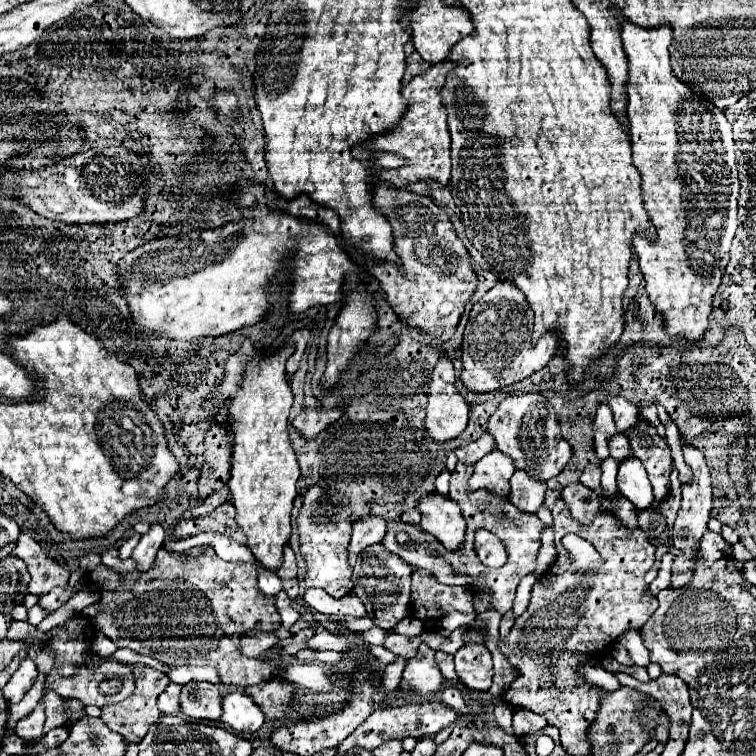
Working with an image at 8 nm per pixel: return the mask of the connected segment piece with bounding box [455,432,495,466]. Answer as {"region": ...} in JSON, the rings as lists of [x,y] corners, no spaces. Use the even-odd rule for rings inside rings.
{"region":[[[485,432],[479,440],[457,448],[457,450],[455,450],[455,456],[457,456],[463,464],[473,466],[473,464],[477,464],[477,462],[481,460],[481,456],[485,456],[485,454],[489,454],[489,452],[493,452],[493,450],[495,450],[493,436],[489,436],[489,434]]]}

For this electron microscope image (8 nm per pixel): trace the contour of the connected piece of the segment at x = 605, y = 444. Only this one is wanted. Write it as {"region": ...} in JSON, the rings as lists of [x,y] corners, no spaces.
{"region":[[[601,404],[597,408],[597,416],[595,416],[593,426],[595,426],[593,434],[595,434],[595,452],[597,452],[597,458],[605,460],[605,458],[609,458],[609,440],[611,440],[611,436],[617,434],[615,424],[613,424],[613,414],[609,412],[607,404]]]}

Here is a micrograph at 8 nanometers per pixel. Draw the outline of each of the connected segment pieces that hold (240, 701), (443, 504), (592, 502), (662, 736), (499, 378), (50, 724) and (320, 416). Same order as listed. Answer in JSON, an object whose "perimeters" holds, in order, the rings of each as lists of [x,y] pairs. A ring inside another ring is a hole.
{"perimeters":[[[[233,690],[223,698],[221,722],[239,734],[251,736],[261,730],[265,716],[243,690]]],[[[433,492],[425,496],[421,504],[417,504],[417,510],[423,516],[419,526],[435,536],[435,540],[441,542],[445,550],[453,552],[461,548],[465,542],[465,520],[457,502],[453,502],[449,496]]],[[[579,482],[569,484],[561,492],[561,498],[569,504],[569,508],[573,512],[573,518],[583,522],[583,524],[589,524],[589,520],[593,520],[593,512],[597,512],[597,508],[601,506],[599,496]]],[[[661,710],[661,716],[659,716],[659,722],[657,726],[653,728],[653,738],[659,742],[659,744],[665,744],[669,740],[669,718],[667,714]]],[[[497,282],[479,300],[477,308],[471,308],[469,312],[469,322],[465,326],[461,346],[463,386],[469,392],[485,394],[521,382],[529,378],[533,372],[545,368],[547,362],[557,354],[557,336],[545,334],[541,336],[537,346],[533,346],[531,332],[533,332],[533,310],[529,308],[523,292],[519,292],[515,284]]],[[[45,690],[43,694],[46,721],[41,737],[45,736],[53,728],[63,726],[67,716],[62,707],[62,698],[52,690]]],[[[305,408],[295,420],[293,420],[293,426],[299,430],[301,438],[305,440],[311,440],[315,438],[321,430],[325,430],[329,424],[333,424],[335,420],[341,418],[341,408],[335,408],[331,412],[325,412],[321,408],[315,408],[315,410],[309,410]]]]}

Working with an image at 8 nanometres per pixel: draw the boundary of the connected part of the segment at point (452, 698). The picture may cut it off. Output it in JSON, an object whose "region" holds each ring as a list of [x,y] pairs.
{"region":[[[455,686],[445,688],[445,704],[447,704],[449,708],[453,708],[455,712],[459,712],[459,714],[463,714],[463,710],[467,708],[467,706],[465,706],[465,702],[463,702],[461,690],[459,690],[459,688],[455,688]]]}

